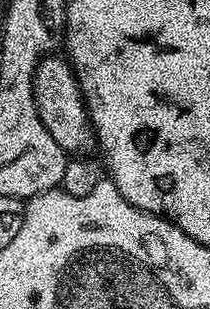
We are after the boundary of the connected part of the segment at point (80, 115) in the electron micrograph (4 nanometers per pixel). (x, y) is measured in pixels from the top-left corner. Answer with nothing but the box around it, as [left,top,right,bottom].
[34,54,96,157]

